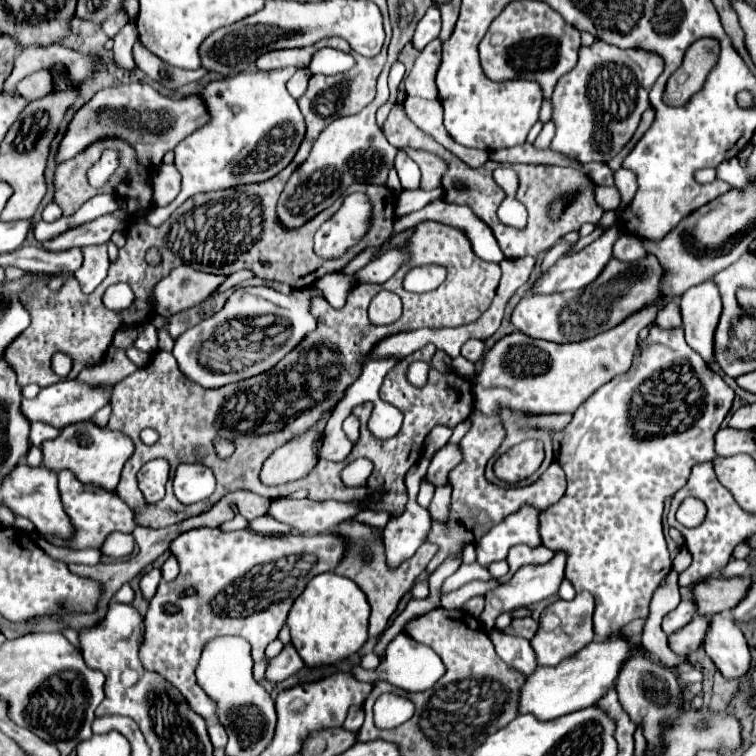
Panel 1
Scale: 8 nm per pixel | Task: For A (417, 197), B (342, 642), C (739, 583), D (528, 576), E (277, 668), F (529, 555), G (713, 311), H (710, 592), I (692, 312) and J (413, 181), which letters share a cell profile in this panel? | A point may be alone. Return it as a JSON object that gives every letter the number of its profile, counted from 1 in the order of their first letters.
{"A":1,"B":2,"C":3,"D":4,"E":5,"F":6,"G":7,"H":3,"I":7,"J":8}

